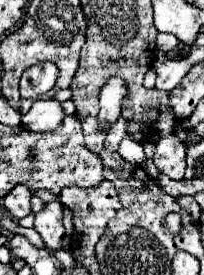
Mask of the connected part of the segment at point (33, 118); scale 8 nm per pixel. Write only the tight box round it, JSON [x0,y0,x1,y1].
[23,99,65,131]

